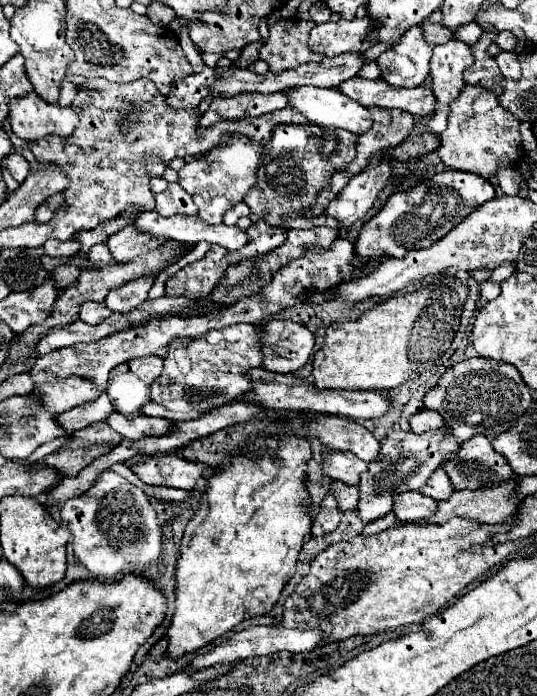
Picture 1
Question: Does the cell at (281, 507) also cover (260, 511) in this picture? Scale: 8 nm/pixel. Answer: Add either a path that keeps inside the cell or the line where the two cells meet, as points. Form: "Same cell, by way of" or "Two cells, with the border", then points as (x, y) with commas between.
Same cell, by way of (270, 506)

